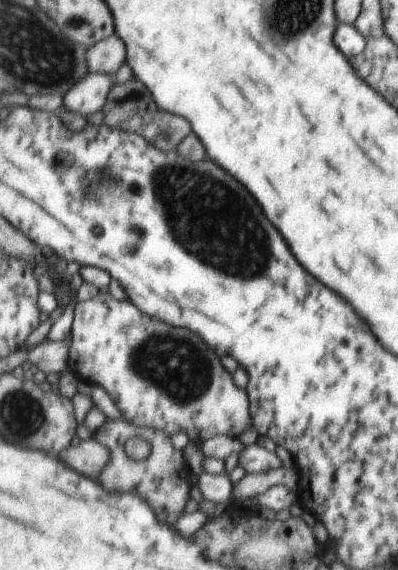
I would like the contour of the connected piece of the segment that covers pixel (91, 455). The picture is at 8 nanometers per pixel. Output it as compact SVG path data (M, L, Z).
M92 436L81 441L78 446L70 446L62 458L66 458L70 466L82 470L84 474L94 474L94 478L98 478L112 461L112 453L110 447L106 448Z

